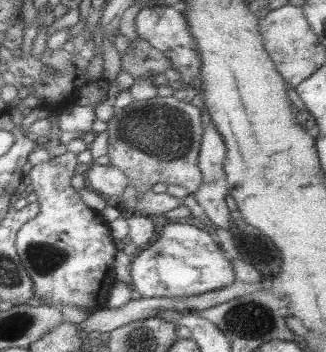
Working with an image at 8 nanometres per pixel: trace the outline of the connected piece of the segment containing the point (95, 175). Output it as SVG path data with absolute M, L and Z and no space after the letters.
M94 161L88 169L87 186L92 191L103 195L111 203L122 202L122 194L130 185L129 178L112 165L100 165Z

